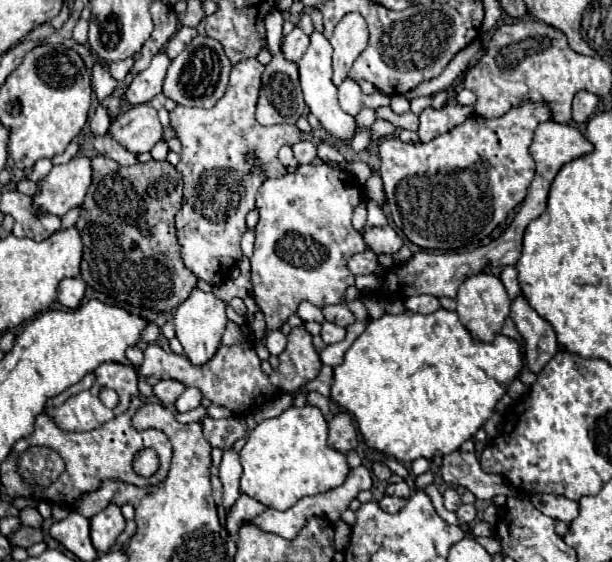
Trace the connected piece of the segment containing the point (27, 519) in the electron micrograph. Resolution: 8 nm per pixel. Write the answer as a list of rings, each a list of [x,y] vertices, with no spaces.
[[[25,508],[25,510],[21,510],[19,518],[21,518],[23,526],[33,526],[33,528],[41,526],[41,522],[43,522],[43,518],[37,512],[37,508]]]

